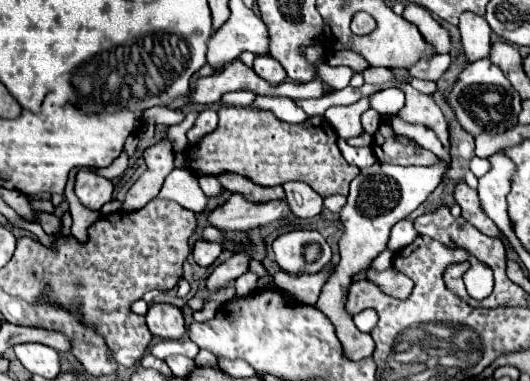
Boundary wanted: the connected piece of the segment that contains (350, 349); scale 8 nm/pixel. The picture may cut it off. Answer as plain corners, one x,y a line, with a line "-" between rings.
439,160
433,166
395,166
387,162
375,162
373,166
363,168
359,176
351,182
351,192
339,212
339,220
343,224
343,236
339,240
341,262
335,266
331,278
321,288
321,294
315,302
315,308
325,312
325,316
335,324
335,334
349,360
363,360
375,350
373,338
369,334
359,332
353,324
353,316
345,310
347,292
353,282
353,276
371,268
371,262
387,248
391,228
427,200
427,196
443,180
447,168
449,164
445,160

